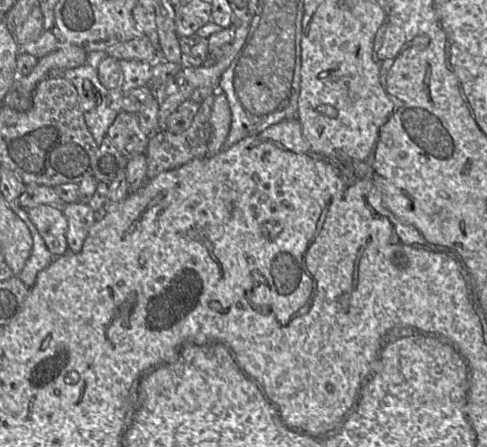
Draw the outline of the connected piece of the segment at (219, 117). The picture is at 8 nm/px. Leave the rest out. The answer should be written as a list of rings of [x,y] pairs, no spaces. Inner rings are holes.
[[[216,90],[210,114],[210,138],[207,145],[207,157],[212,157],[223,150],[231,126],[231,110],[226,95]]]

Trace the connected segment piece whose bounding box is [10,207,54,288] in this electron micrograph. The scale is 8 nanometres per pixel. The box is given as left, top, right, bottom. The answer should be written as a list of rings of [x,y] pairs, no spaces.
[[[20,207],[10,208],[27,225],[33,240],[31,254],[27,259],[23,270],[17,275],[27,287],[31,288],[35,284],[38,273],[52,262],[54,256],[47,249],[37,228],[30,220],[27,210],[23,210]]]

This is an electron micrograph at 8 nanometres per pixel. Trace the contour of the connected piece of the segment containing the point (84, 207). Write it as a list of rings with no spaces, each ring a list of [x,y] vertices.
[[[70,203],[63,204],[62,211],[67,218],[67,242],[68,251],[78,253],[91,227],[98,219],[98,214],[91,209],[89,204]]]

